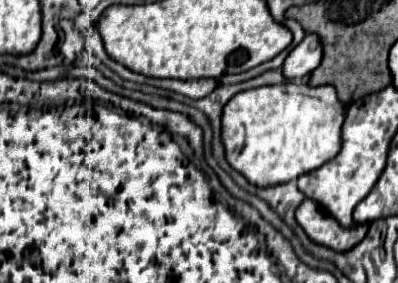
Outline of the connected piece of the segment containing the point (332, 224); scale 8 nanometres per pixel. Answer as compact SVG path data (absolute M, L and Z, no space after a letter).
M311 199L299 205L299 213L295 213L295 217L313 241L331 249L351 249L351 245L355 245L355 241L361 241L369 229L369 223L355 223L349 229L341 227L335 217L327 217L321 205Z

